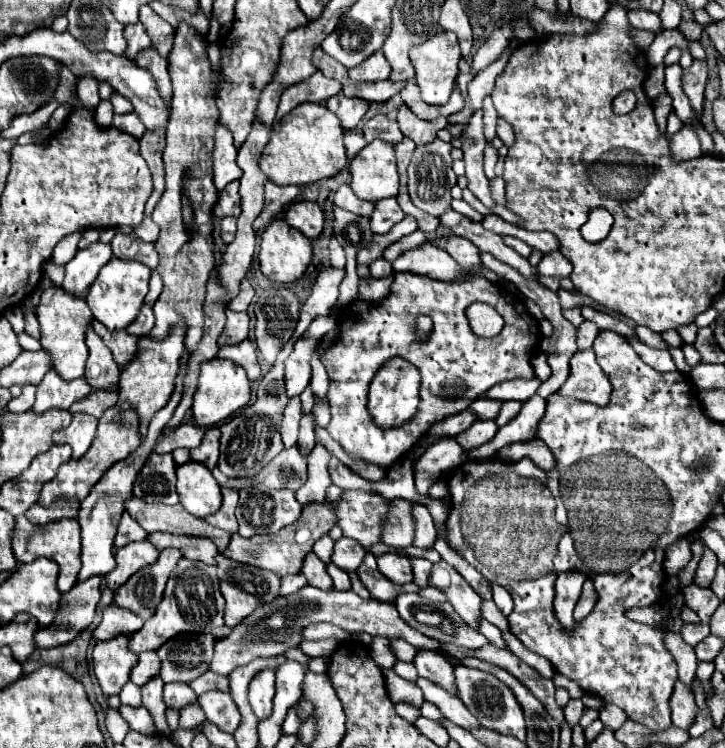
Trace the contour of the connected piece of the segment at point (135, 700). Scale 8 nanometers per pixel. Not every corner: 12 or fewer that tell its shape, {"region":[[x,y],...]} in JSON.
{"region":[[132,681],[120,691],[120,701],[132,707],[140,705],[140,687]]}

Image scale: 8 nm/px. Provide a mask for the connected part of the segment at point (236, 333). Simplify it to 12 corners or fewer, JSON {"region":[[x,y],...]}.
{"region":[[226,309],[220,345],[248,337],[248,315]]}

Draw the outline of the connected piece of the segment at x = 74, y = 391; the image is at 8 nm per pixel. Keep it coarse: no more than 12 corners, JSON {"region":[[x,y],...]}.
{"region":[[48,371],[36,387],[32,413],[70,409],[86,397],[84,377],[64,381]]}

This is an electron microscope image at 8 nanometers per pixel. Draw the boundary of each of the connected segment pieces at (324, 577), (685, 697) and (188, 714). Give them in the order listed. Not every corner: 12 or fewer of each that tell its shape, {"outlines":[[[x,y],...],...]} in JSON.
{"outlines":[[[314,551],[306,555],[302,573],[308,585],[332,589],[326,563]],[[676,681],[670,705],[672,723],[688,729],[698,707],[692,691]],[[200,703],[180,709],[180,727],[190,729],[202,723]]]}

